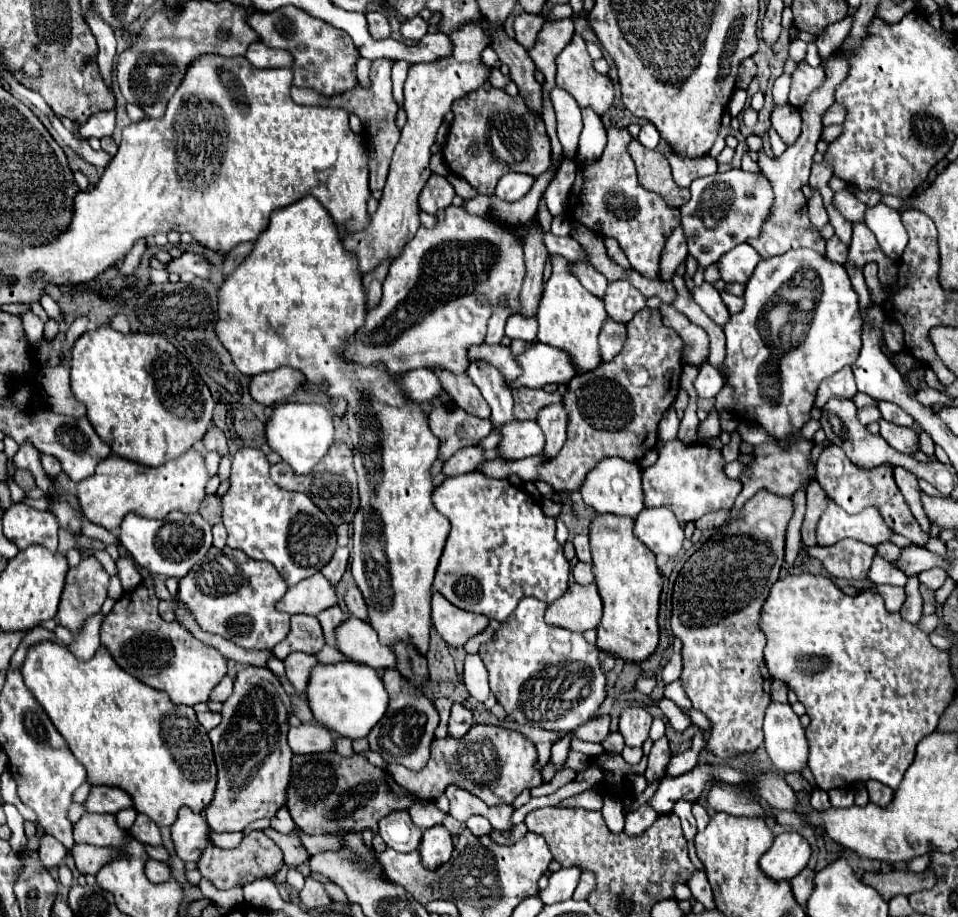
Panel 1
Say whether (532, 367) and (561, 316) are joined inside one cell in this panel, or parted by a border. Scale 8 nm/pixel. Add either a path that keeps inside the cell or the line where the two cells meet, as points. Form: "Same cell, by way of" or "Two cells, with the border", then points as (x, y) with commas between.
Two cells, with the border (538, 342), (567, 350), (567, 353), (576, 362), (578, 373)

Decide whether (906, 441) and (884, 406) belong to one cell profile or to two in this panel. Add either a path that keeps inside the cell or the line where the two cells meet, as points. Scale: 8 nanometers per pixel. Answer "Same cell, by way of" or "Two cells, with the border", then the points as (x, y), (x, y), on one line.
Two cells, with the border (883, 418), (887, 421), (890, 421), (891, 423), (894, 423), (895, 425), (905, 427), (917, 427)

